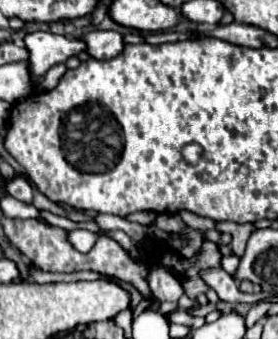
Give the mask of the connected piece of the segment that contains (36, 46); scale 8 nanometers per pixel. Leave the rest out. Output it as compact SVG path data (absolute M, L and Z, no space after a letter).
M49 31L29 33L25 37L25 45L29 49L31 73L37 77L43 77L49 67L65 63L69 57L87 51L87 43L83 39L55 35Z

